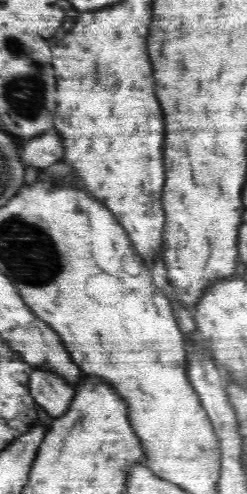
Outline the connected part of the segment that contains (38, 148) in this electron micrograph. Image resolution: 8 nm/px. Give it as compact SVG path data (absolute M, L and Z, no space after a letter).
M52 130L42 134L36 140L28 140L22 148L21 161L25 166L34 166L34 168L48 168L64 156L64 146L60 144L60 136L56 136Z

